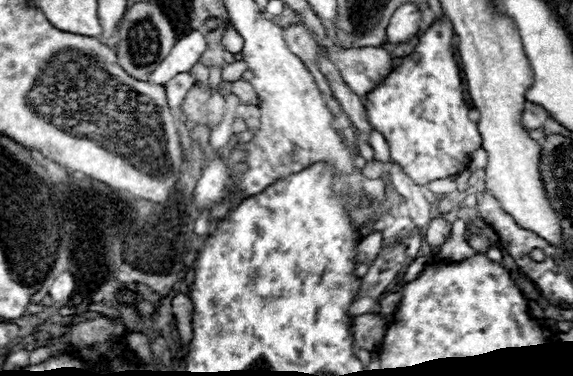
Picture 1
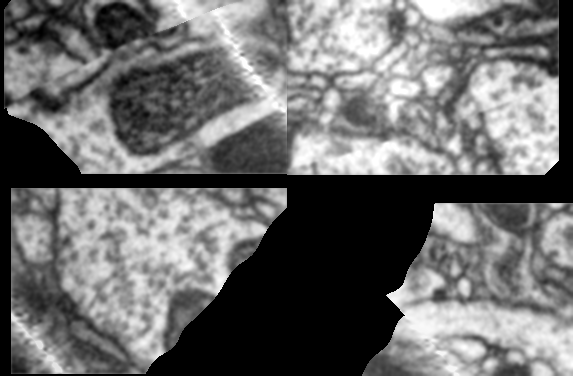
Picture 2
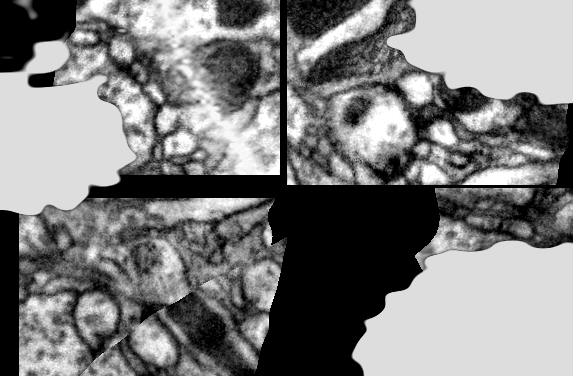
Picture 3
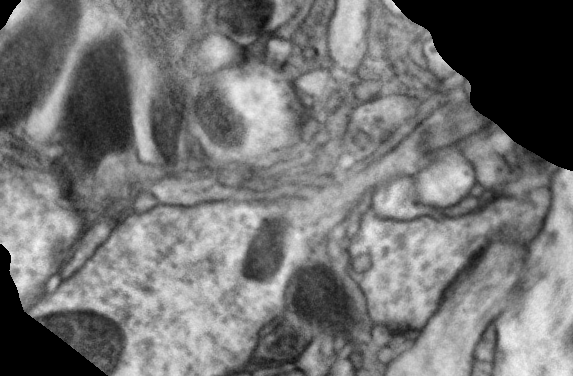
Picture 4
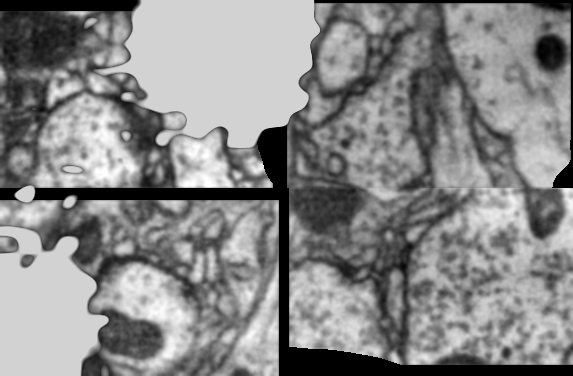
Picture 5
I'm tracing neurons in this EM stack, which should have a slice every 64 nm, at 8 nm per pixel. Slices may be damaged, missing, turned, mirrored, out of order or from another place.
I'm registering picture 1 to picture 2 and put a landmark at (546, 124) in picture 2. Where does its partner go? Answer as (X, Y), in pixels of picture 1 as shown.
(455, 329)

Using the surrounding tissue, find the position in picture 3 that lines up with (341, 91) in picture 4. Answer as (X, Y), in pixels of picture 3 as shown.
(168, 214)

